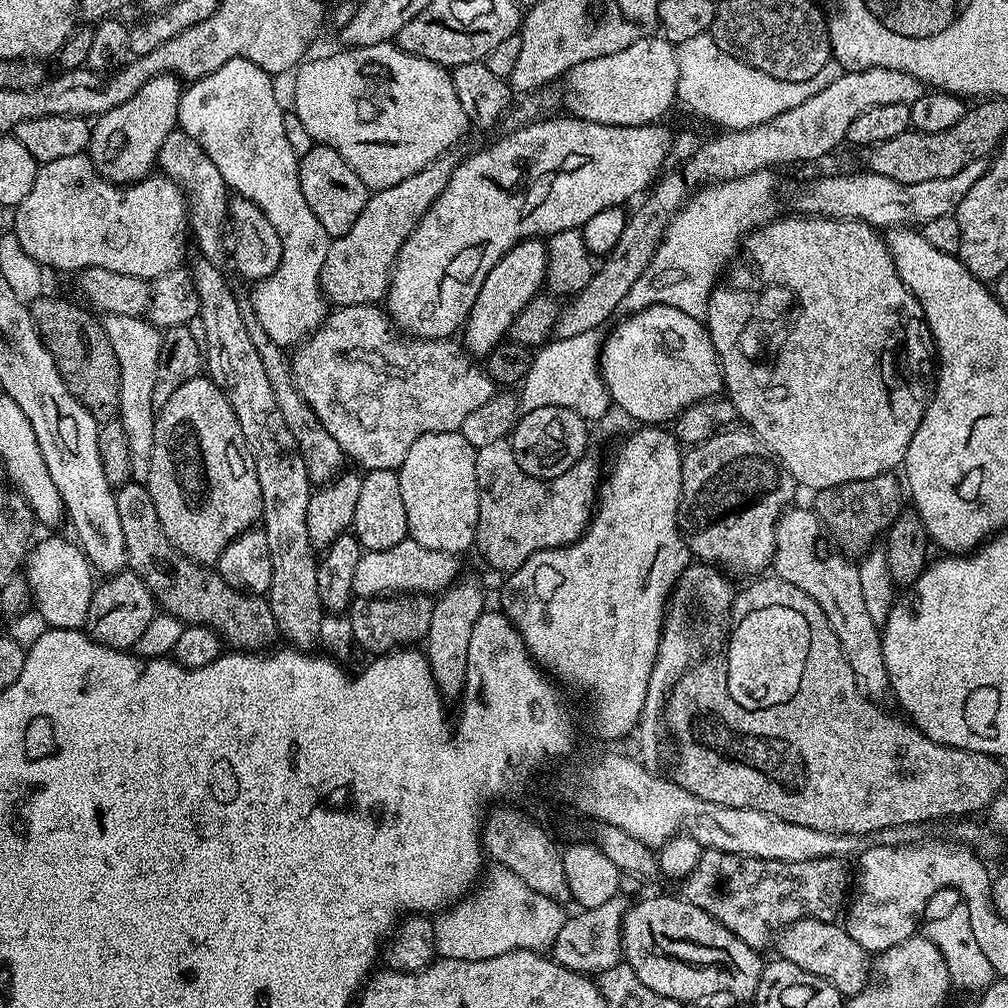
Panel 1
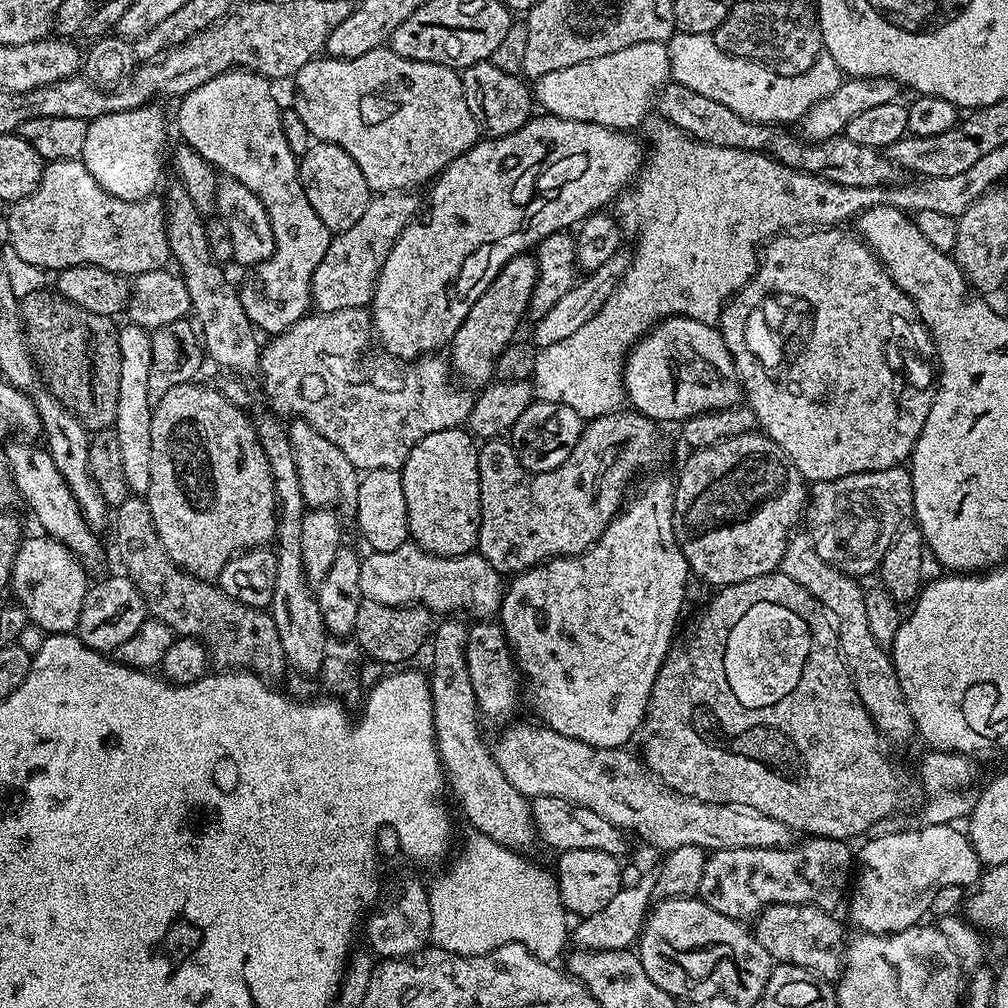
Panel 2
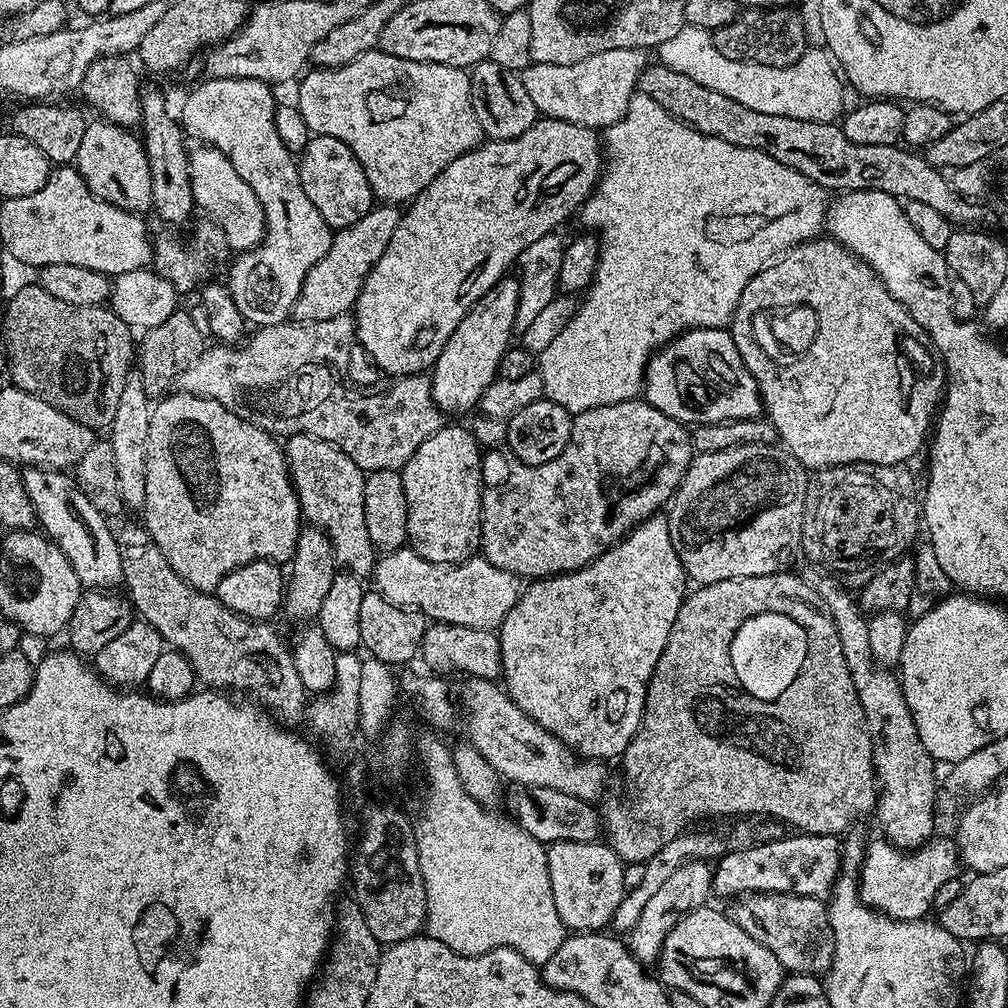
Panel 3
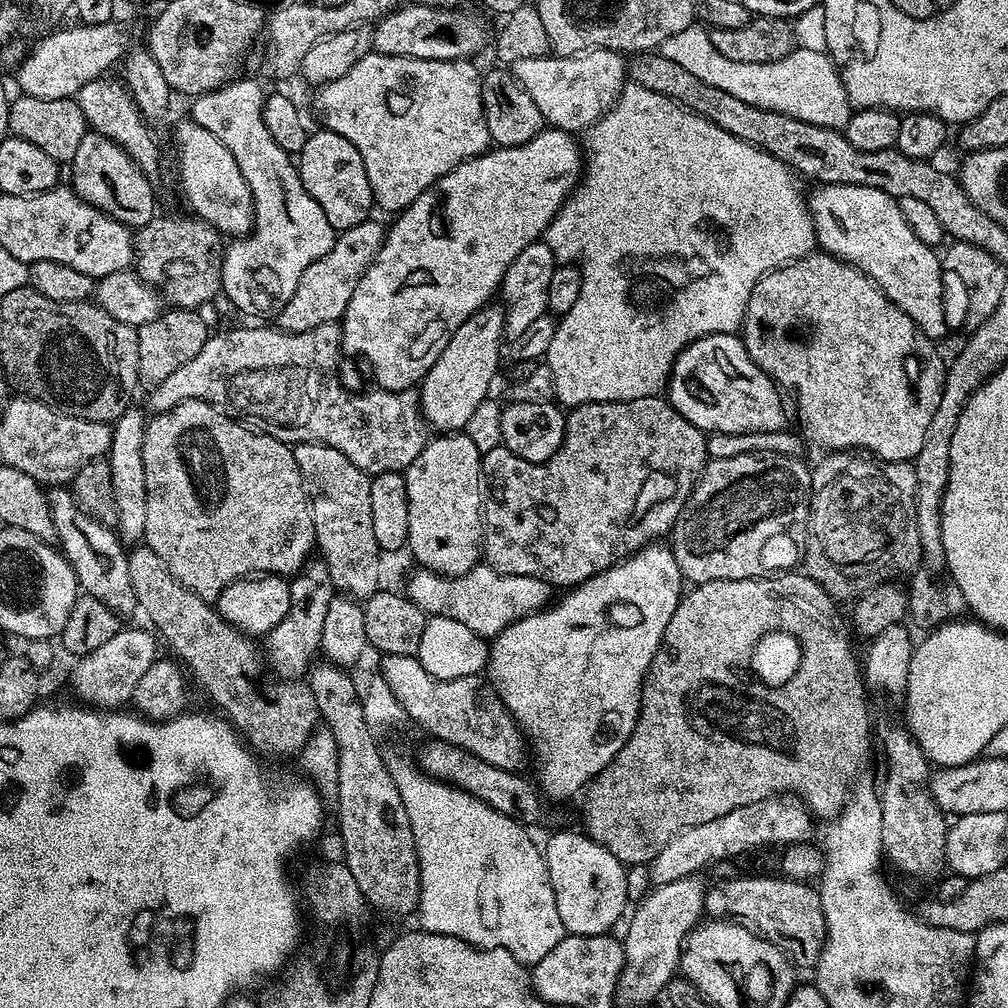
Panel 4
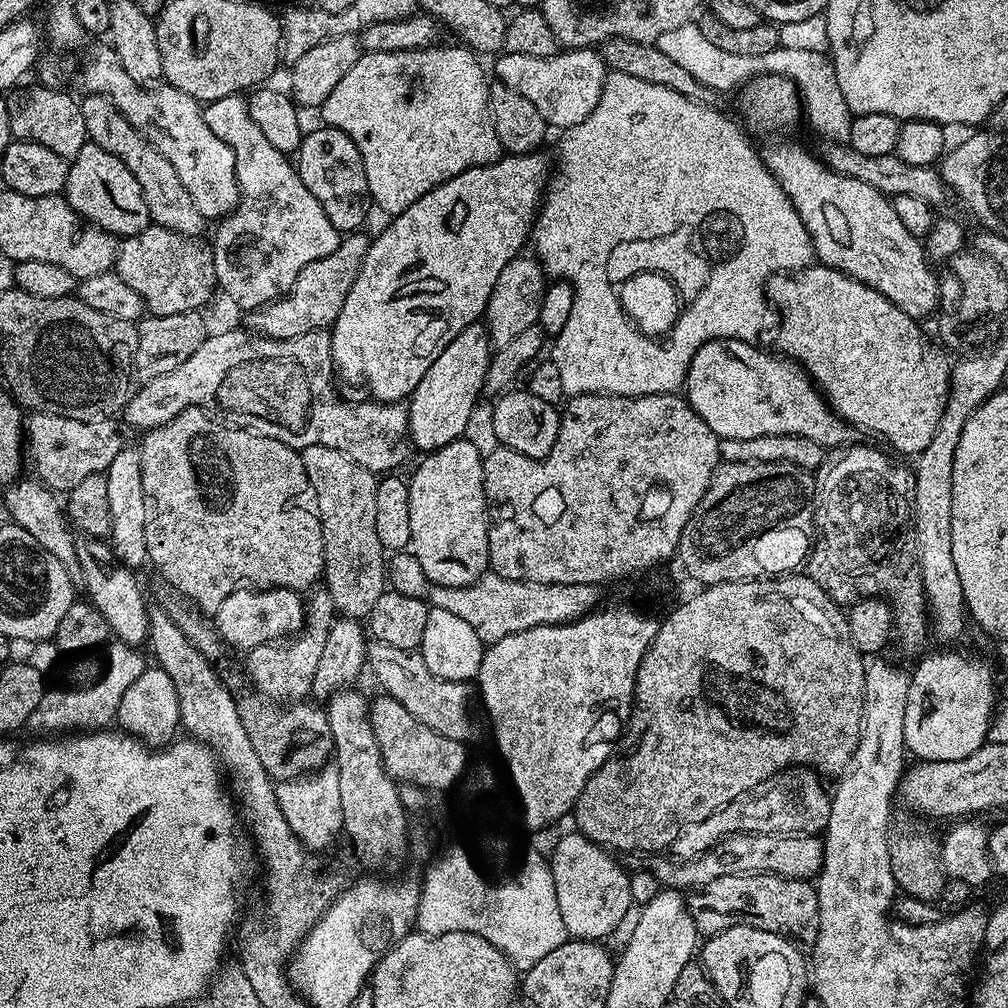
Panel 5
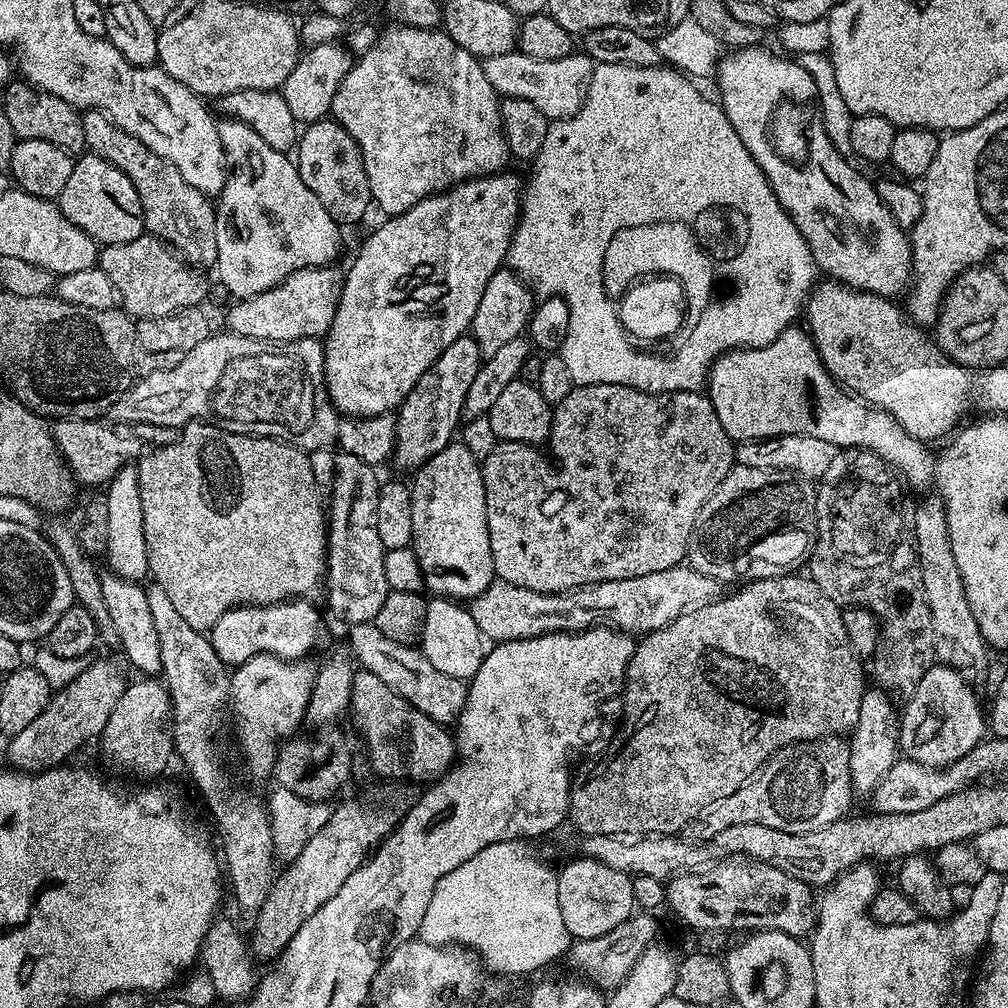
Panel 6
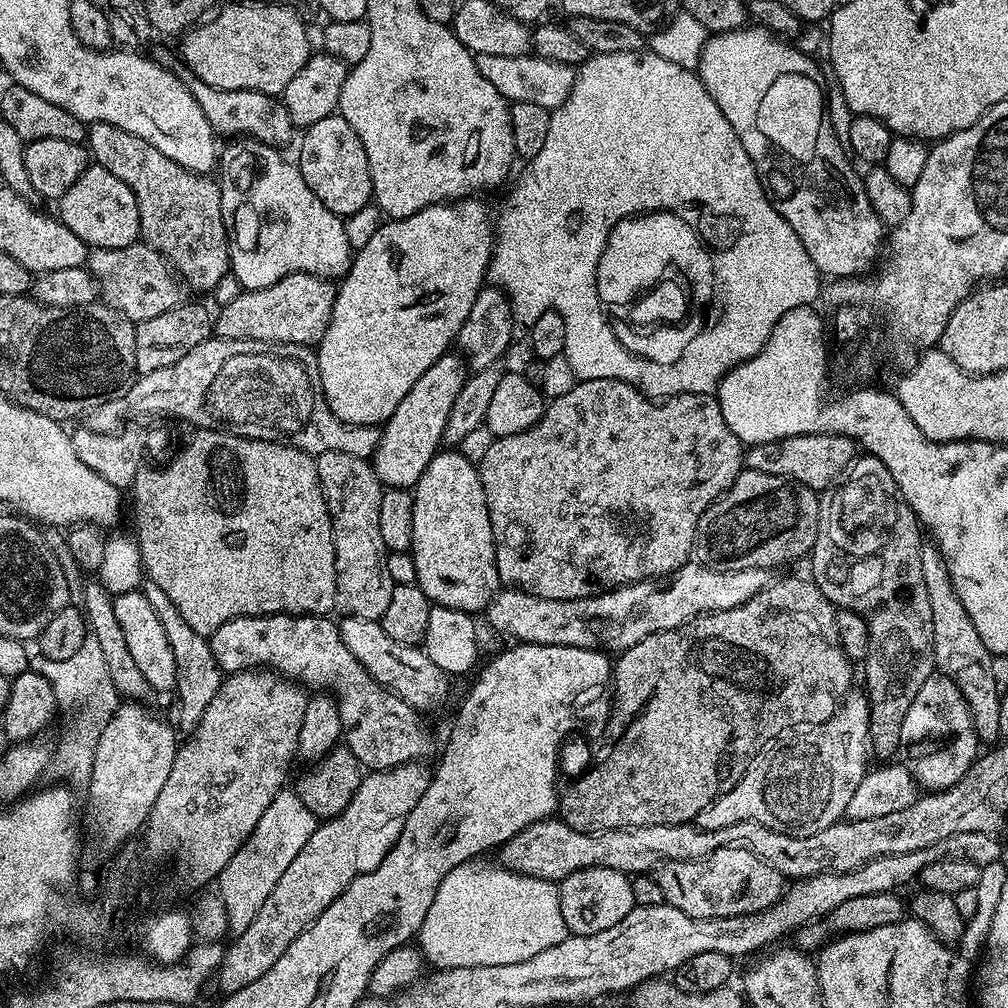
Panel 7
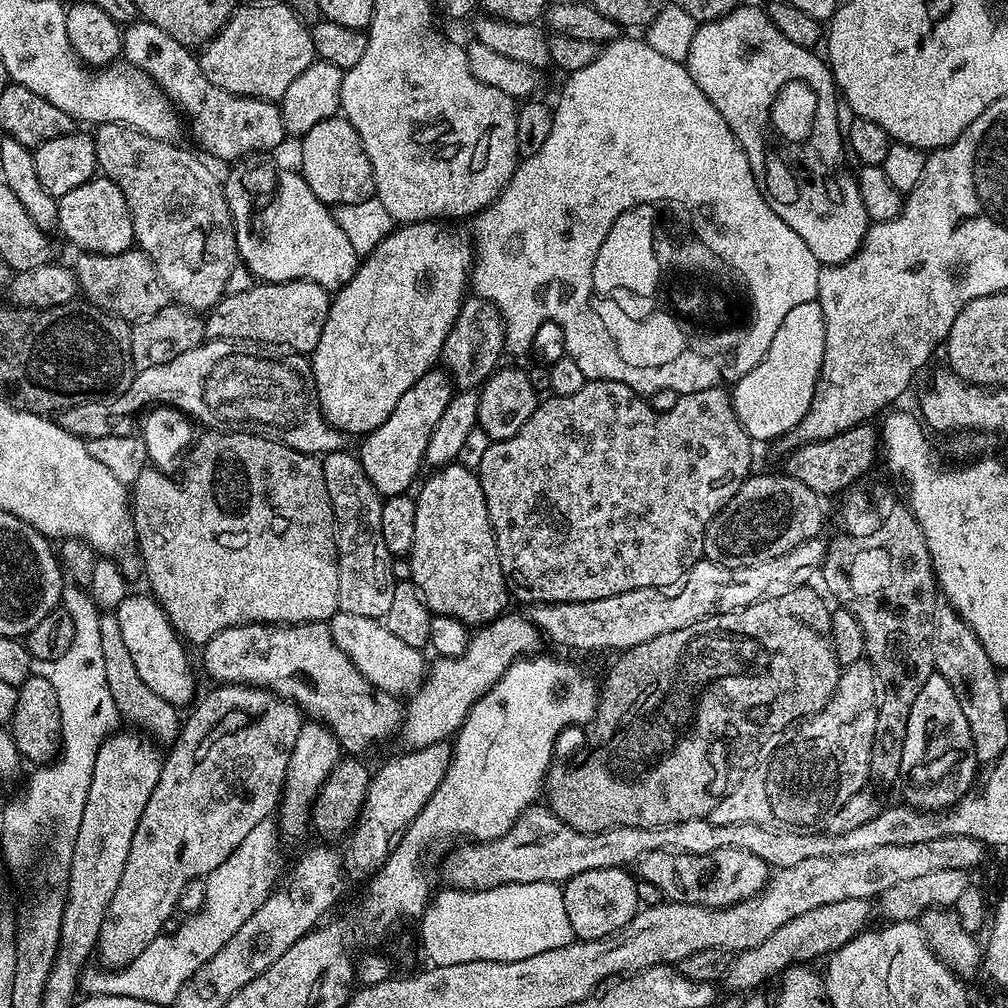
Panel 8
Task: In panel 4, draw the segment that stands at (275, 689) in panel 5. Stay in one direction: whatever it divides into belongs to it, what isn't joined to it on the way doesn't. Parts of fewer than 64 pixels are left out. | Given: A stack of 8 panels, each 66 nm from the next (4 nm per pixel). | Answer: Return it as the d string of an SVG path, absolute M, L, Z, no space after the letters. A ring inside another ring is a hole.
M312 558L291 577L290 610L286 610L286 618L274 626L266 637L266 664L273 668L277 677L295 680L309 671L310 665L317 659L322 642L322 626L333 596L338 590L332 584L330 570L324 565L323 559Z

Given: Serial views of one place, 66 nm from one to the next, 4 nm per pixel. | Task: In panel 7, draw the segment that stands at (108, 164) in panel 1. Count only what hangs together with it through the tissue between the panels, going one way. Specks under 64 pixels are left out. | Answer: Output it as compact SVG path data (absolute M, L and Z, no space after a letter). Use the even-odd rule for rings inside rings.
M93 163L85 168L78 182L74 182L74 186L70 186L70 190L66 190L66 194L60 197L58 207L59 220L74 230L74 234L78 234L78 238L82 238L89 249L121 248L141 239L138 202L130 186L126 186L118 174L110 174L110 170L101 164Z

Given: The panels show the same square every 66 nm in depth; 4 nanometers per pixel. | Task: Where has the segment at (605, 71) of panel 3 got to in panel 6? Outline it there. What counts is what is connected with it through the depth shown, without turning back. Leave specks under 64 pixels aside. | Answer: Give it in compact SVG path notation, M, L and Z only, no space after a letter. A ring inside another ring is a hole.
M513 50L506 54L497 54L482 60L486 82L501 98L525 99L531 105L538 106L548 121L565 120L582 106L588 93L588 80L592 77L593 61L583 54L573 54L566 58L530 58Z

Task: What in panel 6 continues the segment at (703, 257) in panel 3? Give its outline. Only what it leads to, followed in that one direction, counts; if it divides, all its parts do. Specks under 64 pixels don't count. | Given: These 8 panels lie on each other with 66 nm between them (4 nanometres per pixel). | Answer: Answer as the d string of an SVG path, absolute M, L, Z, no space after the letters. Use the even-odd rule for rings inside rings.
M596 64L592 70L592 77L588 80L588 93L580 109L565 120L553 120L546 130L546 138L538 150L535 159L531 161L532 177L526 180L522 188L520 202L520 221L516 223L516 229L510 242L507 267L515 272L537 297L563 296L566 306L570 310L570 330L566 330L566 342L562 342L559 356L566 362L566 370L570 370L570 378L573 385L581 384L621 384L630 386L634 390L643 392L655 392L667 394L670 392L694 392L705 387L708 371L712 364L723 352L730 352L733 348L761 348L770 342L774 342L783 332L793 327L792 319L801 315L806 301L818 280L818 269L814 262L814 254L810 254L810 246L806 246L806 238L794 226L792 215L778 202L766 174L754 162L750 150L742 146L742 138L734 134L734 126L730 126L730 118L726 118L723 108L715 99L707 100L693 81L684 73L675 68L657 66L630 66L629 64ZM716 208L732 208L732 216L740 216L740 256L716 256L720 260L720 276L724 276L724 296L704 312L704 320L700 322L700 328L692 332L691 339L685 350L680 351L677 361L672 364L664 360L648 360L648 356L632 356L632 348L624 344L624 336L620 336L620 324L616 324L616 316L612 316L612 308L604 304L604 296L600 290L600 248L604 248L604 240L620 228L620 224L629 224L632 228L647 228L649 226L668 226L668 216L684 216L684 220L692 220L692 216L724 216L724 212L716 212Z

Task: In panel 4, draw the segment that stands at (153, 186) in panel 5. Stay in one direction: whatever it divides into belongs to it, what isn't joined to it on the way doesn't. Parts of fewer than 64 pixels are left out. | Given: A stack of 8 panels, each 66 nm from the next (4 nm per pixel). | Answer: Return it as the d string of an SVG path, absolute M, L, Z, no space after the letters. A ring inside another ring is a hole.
M101 78L86 82L82 90L78 90L75 100L86 118L91 131L102 134L110 138L110 142L118 142L126 154L148 177L155 177L155 172L160 168L160 148L156 145L156 140L152 137L153 129L150 127L144 115L138 110L138 106L133 102L131 93L119 79L108 80Z

